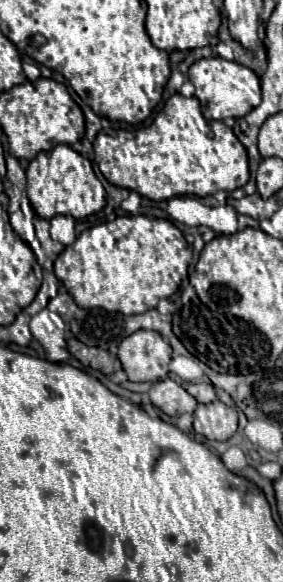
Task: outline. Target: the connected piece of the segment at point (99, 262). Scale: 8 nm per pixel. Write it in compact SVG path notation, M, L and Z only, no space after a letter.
M124 216L84 230L72 246L66 246L64 252L54 262L56 278L68 288L74 302L80 308L104 308L108 312L122 314L142 314L156 308L158 300L170 298L188 276L188 267L192 259L191 246L184 240L184 234L166 218L148 218L148 216Z

